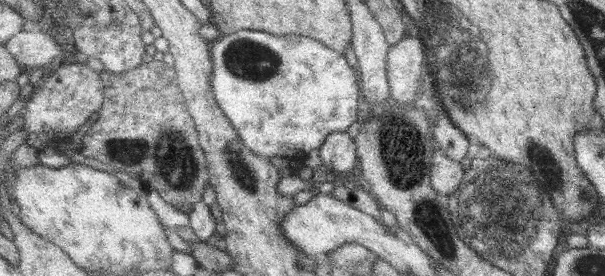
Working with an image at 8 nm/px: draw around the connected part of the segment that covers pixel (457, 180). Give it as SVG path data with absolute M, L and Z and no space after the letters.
M441 149L435 151L430 182L439 194L453 194L455 190L458 190L465 176L466 170L460 162L449 158Z

